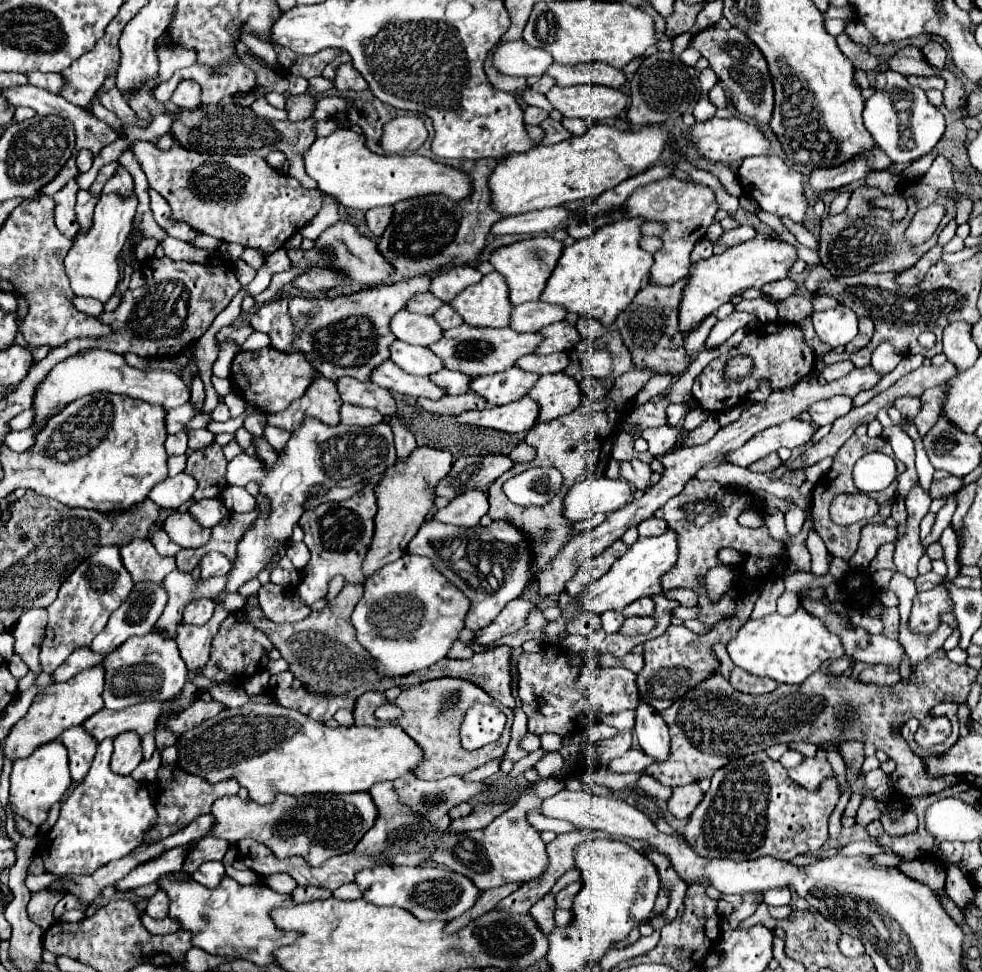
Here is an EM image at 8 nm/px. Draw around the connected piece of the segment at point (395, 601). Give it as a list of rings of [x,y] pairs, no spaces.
[[[408,553],[404,555],[404,559],[398,559],[396,563],[388,563],[388,567],[382,567],[372,579],[364,583],[364,597],[352,613],[352,625],[356,629],[360,645],[376,661],[376,673],[380,677],[404,677],[420,669],[428,669],[430,665],[446,657],[452,643],[458,639],[458,631],[464,627],[466,613],[468,599],[460,595],[460,591],[452,589],[452,583],[448,583],[444,575],[440,575],[432,567],[430,559]]]

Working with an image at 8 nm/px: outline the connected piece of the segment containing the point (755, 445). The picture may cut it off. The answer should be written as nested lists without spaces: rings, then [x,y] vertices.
[[[790,419],[780,425],[768,427],[760,433],[756,433],[750,441],[746,441],[740,449],[728,451],[726,461],[738,467],[750,467],[754,461],[770,455],[772,451],[778,451],[780,447],[800,447],[806,441],[810,441],[814,429],[810,423],[800,421],[800,419]]]

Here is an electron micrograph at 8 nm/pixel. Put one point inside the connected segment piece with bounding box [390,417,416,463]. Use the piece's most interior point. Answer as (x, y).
(405, 443)

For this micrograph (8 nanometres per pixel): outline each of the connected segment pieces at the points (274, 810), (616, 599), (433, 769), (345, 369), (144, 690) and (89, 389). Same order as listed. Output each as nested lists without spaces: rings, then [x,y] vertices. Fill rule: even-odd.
[[[280,793],[268,805],[258,805],[252,799],[240,799],[238,795],[222,797],[212,805],[214,825],[208,835],[236,843],[240,839],[256,839],[264,843],[276,857],[304,855],[308,863],[318,867],[326,859],[342,853],[350,853],[364,833],[374,825],[378,809],[370,793],[312,793],[312,795],[286,795]]]
[[[666,531],[658,537],[646,537],[646,539],[638,539],[620,559],[614,561],[614,565],[610,567],[610,571],[600,577],[598,581],[590,583],[582,593],[578,593],[576,597],[572,597],[572,601],[568,603],[568,609],[556,619],[556,621],[548,621],[548,625],[542,629],[544,633],[544,643],[556,645],[558,639],[566,637],[566,623],[578,613],[578,611],[588,611],[588,613],[604,613],[608,609],[614,611],[622,611],[626,605],[630,605],[632,601],[640,599],[640,597],[652,597],[658,595],[662,591],[660,587],[660,575],[664,571],[672,569],[672,563],[676,563],[676,555],[678,555],[678,543],[676,543],[676,533],[674,531]]]
[[[446,677],[420,683],[416,687],[408,687],[396,697],[394,703],[402,709],[402,717],[396,721],[396,725],[400,725],[420,747],[424,747],[424,763],[416,769],[416,777],[444,779],[448,775],[464,775],[464,773],[504,755],[504,751],[510,743],[510,727],[514,721],[514,711],[504,705],[500,705],[500,709],[506,713],[508,723],[498,741],[482,747],[480,751],[474,751],[472,755],[468,755],[468,751],[464,751],[460,747],[460,733],[458,733],[460,719],[466,713],[466,709],[478,701],[480,703],[496,703],[474,683],[468,683],[462,679],[446,679]]]
[[[432,275],[406,279],[396,285],[384,285],[334,299],[284,297],[274,299],[258,309],[252,317],[254,331],[262,331],[280,351],[300,351],[316,371],[336,381],[344,375],[368,381],[368,375],[388,359],[388,345],[396,341],[388,323],[392,315],[404,309],[414,293],[428,291]]]
[[[148,633],[142,637],[132,637],[126,643],[122,643],[118,649],[114,649],[108,657],[102,661],[106,683],[104,683],[104,707],[106,709],[124,709],[130,705],[138,705],[144,701],[170,701],[180,695],[186,681],[190,679],[198,689],[208,688],[213,700],[221,702],[228,708],[240,707],[249,701],[249,695],[244,687],[236,683],[214,683],[202,675],[194,675],[188,671],[186,663],[180,657],[178,645],[174,639],[160,637],[156,633]]]
[[[88,349],[82,353],[76,353],[74,357],[68,357],[66,361],[58,363],[50,375],[40,383],[40,389],[36,389],[34,397],[34,411],[36,421],[46,419],[54,413],[54,409],[64,409],[68,403],[94,393],[94,391],[108,391],[108,393],[122,393],[134,399],[142,399],[150,405],[160,405],[164,409],[180,407],[190,401],[190,389],[184,385],[184,381],[172,373],[172,371],[156,371],[156,377],[148,377],[146,371],[132,369],[124,363],[124,357],[112,351],[102,349]]]

